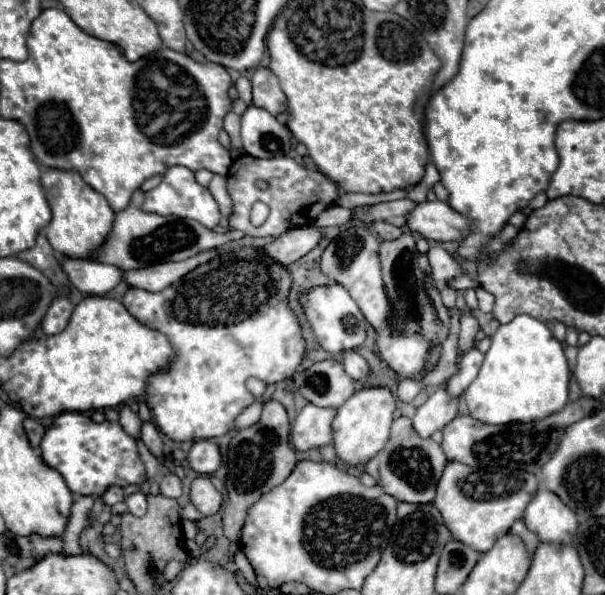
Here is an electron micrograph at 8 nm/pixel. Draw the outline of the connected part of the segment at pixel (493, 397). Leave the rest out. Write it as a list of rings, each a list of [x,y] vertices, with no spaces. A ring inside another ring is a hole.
[[[517,315],[511,323],[499,325],[483,367],[463,397],[471,417],[491,425],[531,423],[561,411],[569,401],[569,369],[563,345],[543,321]]]

